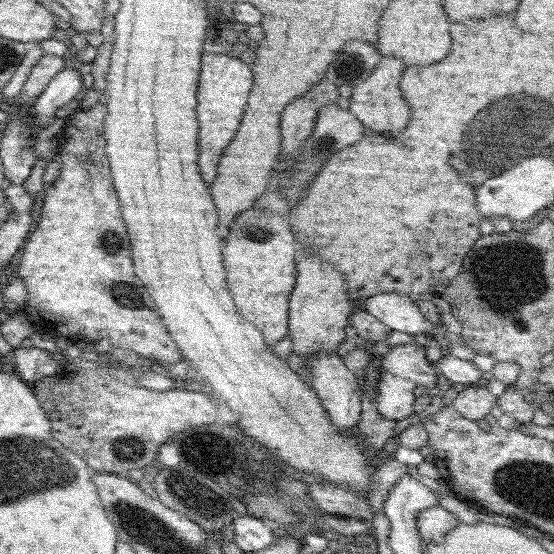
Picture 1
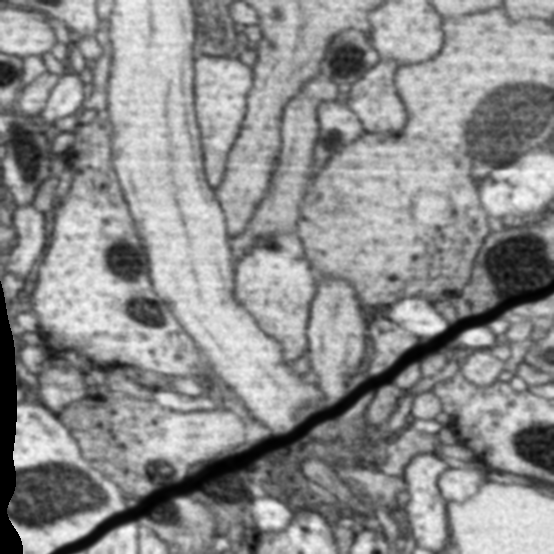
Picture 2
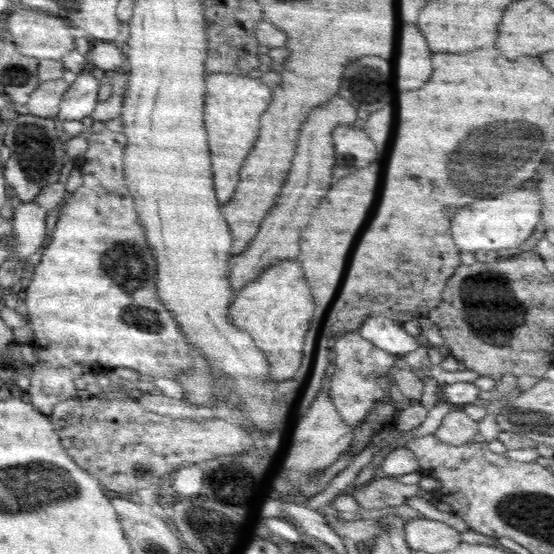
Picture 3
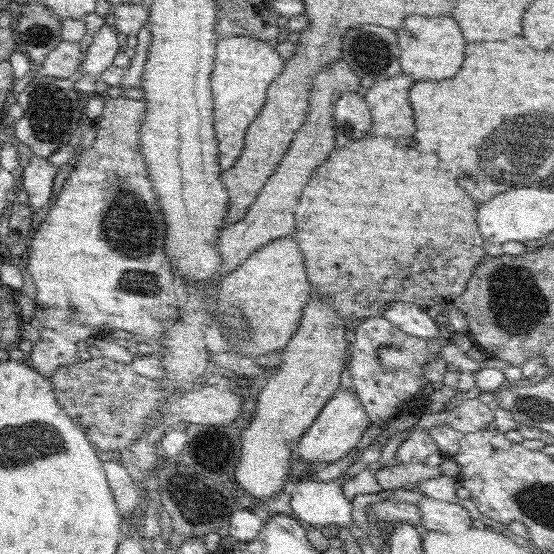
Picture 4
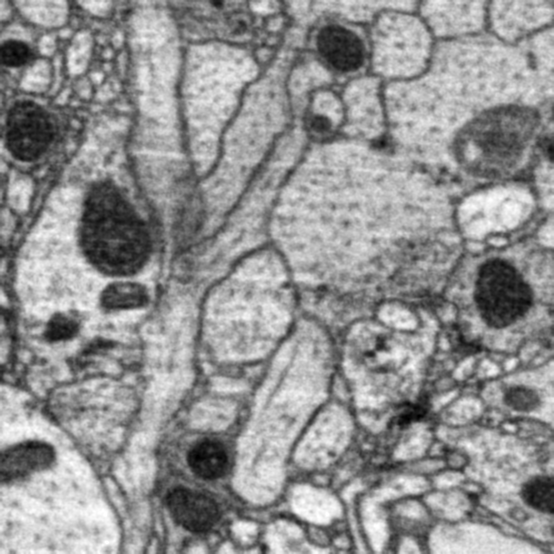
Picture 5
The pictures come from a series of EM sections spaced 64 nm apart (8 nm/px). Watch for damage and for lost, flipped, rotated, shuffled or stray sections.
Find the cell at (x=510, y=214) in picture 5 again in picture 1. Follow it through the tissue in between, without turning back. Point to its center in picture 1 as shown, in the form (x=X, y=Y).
(x=520, y=193)

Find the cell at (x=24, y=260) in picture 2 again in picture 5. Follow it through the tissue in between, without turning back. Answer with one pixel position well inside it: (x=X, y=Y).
(x=21, y=187)

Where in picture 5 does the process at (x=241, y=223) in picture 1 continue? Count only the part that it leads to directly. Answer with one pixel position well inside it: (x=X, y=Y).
(x=244, y=318)

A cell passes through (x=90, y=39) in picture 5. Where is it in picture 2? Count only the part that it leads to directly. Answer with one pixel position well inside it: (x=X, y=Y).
(x=64, y=101)

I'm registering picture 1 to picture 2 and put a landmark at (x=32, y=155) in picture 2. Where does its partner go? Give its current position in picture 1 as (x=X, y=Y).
(x=28, y=135)

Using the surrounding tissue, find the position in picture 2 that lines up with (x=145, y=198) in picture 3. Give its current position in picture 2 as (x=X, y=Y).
(x=138, y=187)

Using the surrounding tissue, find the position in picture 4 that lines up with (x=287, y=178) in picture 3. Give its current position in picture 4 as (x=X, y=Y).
(x=291, y=148)

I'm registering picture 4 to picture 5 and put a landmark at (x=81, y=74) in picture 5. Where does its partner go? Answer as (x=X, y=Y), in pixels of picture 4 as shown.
(x=107, y=60)

